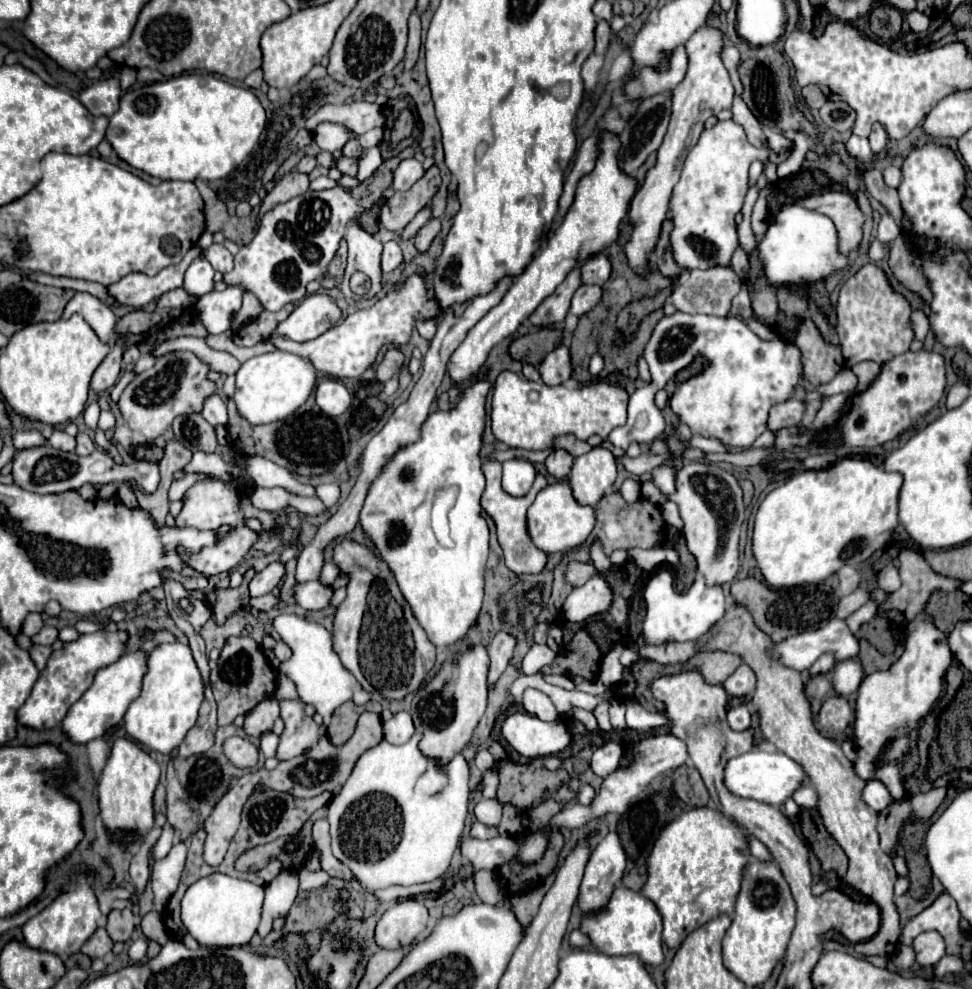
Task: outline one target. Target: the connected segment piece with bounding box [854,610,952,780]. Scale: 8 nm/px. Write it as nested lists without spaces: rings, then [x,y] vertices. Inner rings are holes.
[[[924,610],[914,616],[904,628],[904,652],[888,668],[864,676],[858,688],[856,700],[856,774],[864,780],[874,778],[876,758],[884,744],[900,734],[906,734],[908,728],[918,728],[920,720],[930,712],[932,704],[942,692],[942,676],[952,662],[952,652],[948,648],[946,634],[932,624],[932,616]]]

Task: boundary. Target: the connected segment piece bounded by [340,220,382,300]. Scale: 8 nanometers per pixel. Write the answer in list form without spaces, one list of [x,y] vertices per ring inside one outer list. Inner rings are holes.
[[[352,220],[346,230],[346,242],[348,242],[348,266],[344,272],[344,280],[340,284],[340,292],[344,294],[346,300],[364,300],[364,298],[376,296],[382,290],[382,268],[380,268],[382,244],[368,232],[364,232],[356,220]],[[356,270],[368,274],[368,278],[372,282],[370,294],[366,294],[362,298],[352,294],[350,286],[348,286],[348,280]]]

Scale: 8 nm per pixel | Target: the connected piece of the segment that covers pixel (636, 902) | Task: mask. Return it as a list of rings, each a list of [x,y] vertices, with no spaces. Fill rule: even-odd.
[[[618,886],[608,906],[592,916],[584,916],[582,930],[592,938],[592,944],[606,954],[636,954],[642,964],[658,966],[664,960],[662,952],[662,916],[652,900],[630,888]]]

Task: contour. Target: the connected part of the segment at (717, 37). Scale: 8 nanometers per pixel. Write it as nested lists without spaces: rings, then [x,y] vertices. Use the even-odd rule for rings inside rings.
[[[702,26],[686,42],[688,74],[672,90],[672,116],[670,116],[670,126],[664,136],[664,142],[658,148],[658,162],[652,170],[648,170],[644,184],[640,186],[640,190],[636,192],[630,204],[630,220],[634,224],[634,232],[632,232],[630,242],[626,244],[626,256],[628,256],[632,270],[636,270],[638,274],[646,274],[650,270],[650,254],[654,252],[660,226],[668,216],[668,202],[672,196],[672,188],[676,186],[676,180],[680,178],[680,170],[682,170],[682,164],[688,152],[694,148],[700,132],[704,130],[706,118],[732,106],[734,88],[730,82],[728,70],[724,68],[720,60],[722,48],[724,48],[722,32],[710,26]]]

